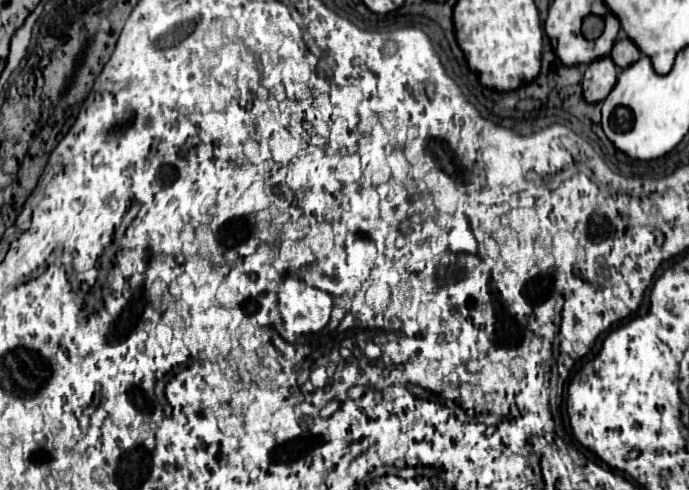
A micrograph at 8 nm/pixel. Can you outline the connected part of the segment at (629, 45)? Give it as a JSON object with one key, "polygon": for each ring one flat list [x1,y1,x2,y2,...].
{"polygon":[[619,39,615,45,613,45,613,51,611,51,611,59,617,67,629,67,633,65,637,59,641,57,637,45,631,41,631,39]]}

